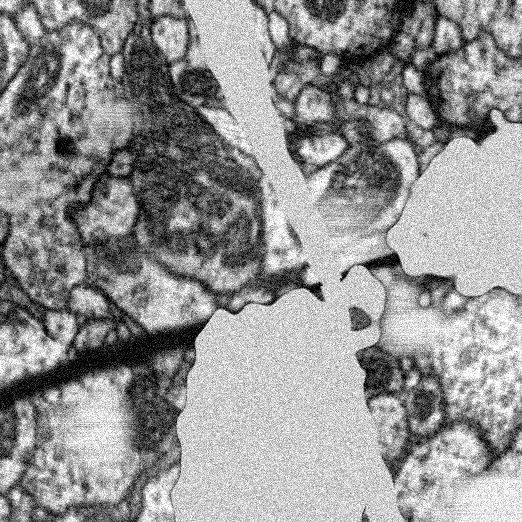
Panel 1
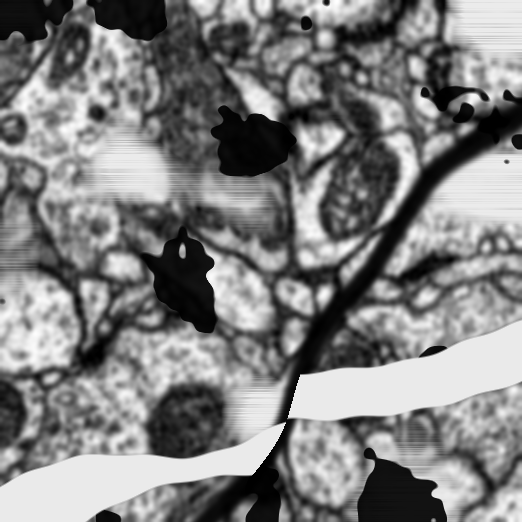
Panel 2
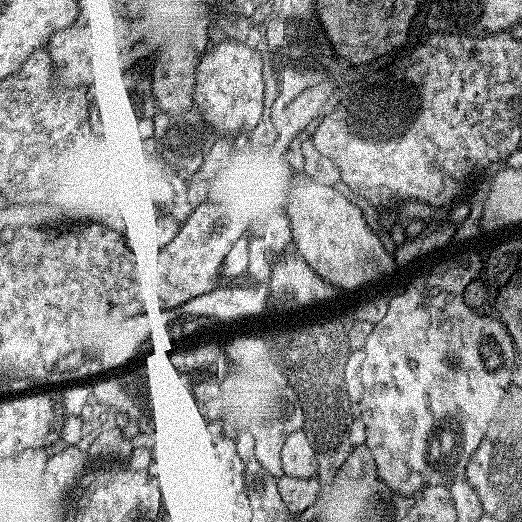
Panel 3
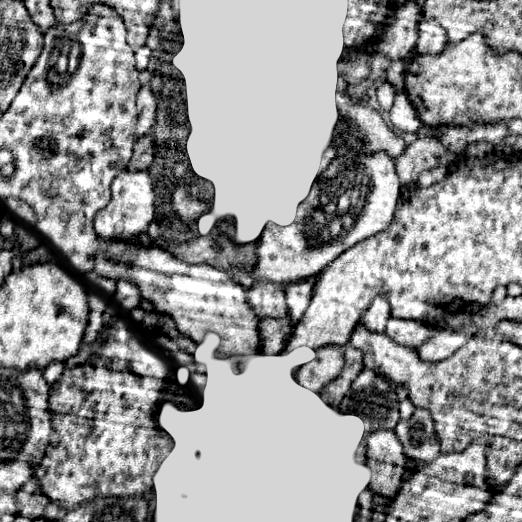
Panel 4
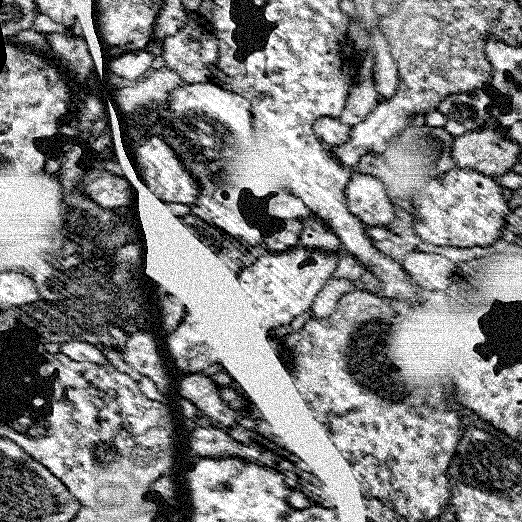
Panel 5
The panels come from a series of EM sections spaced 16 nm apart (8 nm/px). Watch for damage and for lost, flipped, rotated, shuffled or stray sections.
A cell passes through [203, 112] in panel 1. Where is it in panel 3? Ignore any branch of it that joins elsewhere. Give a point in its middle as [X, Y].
[250, 352]

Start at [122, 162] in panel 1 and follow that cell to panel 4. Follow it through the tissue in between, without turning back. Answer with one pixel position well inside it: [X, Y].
[145, 154]

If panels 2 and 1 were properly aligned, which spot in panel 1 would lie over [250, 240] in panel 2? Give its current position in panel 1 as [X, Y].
[212, 259]

